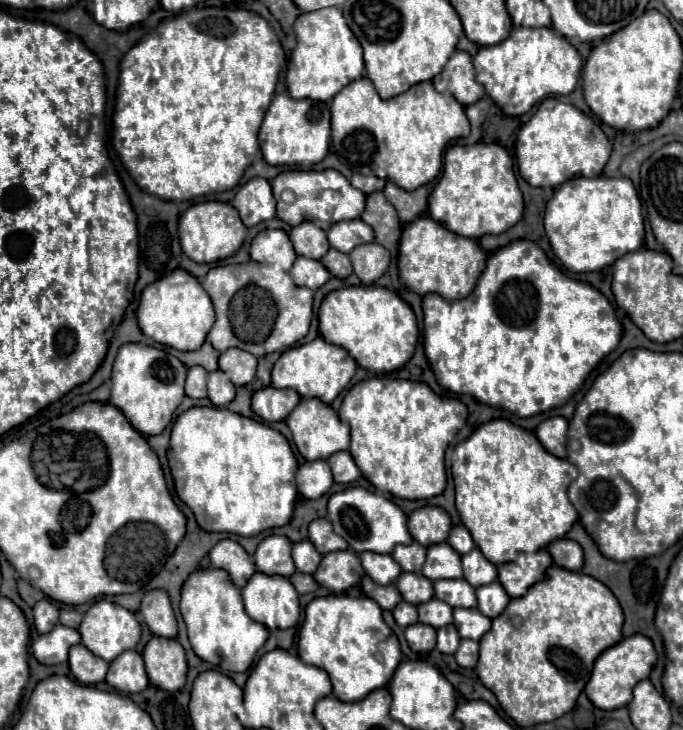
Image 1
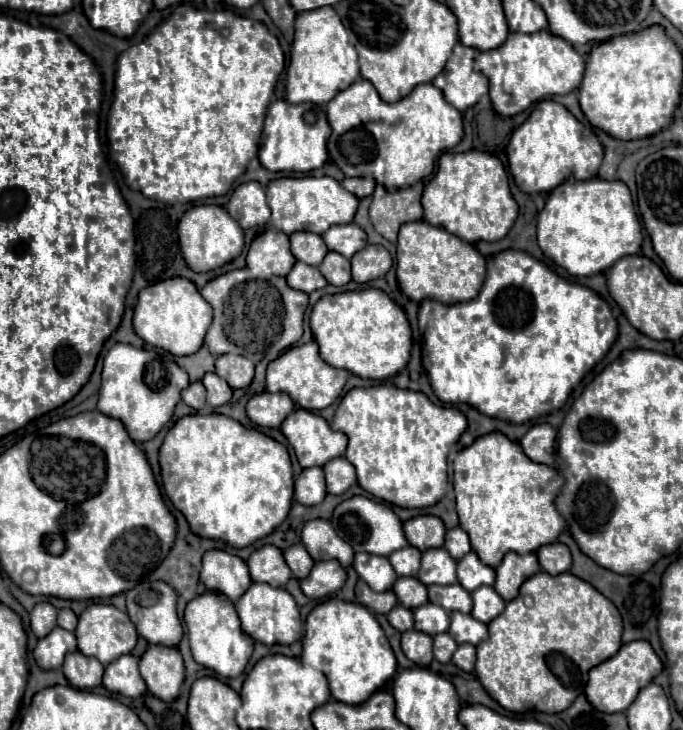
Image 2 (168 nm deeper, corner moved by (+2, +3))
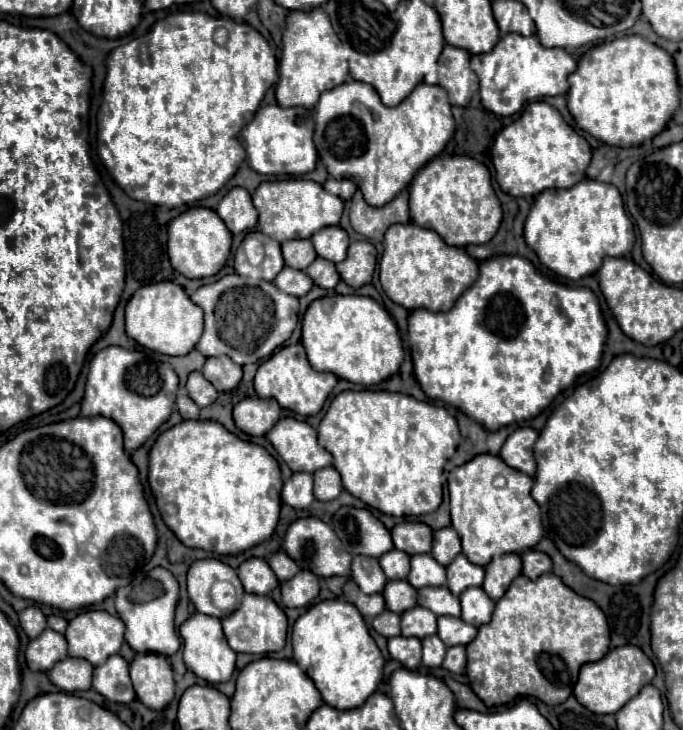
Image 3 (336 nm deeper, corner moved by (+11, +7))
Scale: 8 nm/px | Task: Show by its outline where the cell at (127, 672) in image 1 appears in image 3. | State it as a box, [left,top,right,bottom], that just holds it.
[93,655,135,703]

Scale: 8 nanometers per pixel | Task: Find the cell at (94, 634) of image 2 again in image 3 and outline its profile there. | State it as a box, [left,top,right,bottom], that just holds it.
[65,611,125,667]

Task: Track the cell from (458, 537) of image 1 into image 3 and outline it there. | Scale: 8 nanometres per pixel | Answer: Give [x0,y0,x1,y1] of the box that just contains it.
[431,527,461,567]

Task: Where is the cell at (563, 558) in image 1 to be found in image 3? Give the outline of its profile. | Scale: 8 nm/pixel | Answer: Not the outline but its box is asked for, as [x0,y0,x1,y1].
[521,549,553,579]

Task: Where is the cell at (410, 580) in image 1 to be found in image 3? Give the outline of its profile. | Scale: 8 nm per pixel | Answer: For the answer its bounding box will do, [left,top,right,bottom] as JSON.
[383,581,417,615]

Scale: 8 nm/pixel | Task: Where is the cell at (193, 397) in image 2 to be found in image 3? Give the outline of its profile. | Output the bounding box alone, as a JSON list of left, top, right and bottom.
[177,395,199,421]

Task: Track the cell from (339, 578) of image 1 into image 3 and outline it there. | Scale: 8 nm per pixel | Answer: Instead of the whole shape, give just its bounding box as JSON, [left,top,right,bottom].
[281,571,319,607]

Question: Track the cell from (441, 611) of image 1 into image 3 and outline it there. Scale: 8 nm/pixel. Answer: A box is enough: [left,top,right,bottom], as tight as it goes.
[401,607,437,639]

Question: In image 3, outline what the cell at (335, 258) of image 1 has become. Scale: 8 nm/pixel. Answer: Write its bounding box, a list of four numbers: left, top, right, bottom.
[305,257,339,289]

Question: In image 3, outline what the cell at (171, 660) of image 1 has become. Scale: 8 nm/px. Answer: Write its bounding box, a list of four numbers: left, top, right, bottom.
[129,653,175,711]

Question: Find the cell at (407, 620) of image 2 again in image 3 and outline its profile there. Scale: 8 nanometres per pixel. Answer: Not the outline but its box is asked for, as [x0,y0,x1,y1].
[371,611,401,639]

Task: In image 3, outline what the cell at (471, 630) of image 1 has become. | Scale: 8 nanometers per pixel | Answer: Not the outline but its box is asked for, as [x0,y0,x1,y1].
[437,617,477,647]

